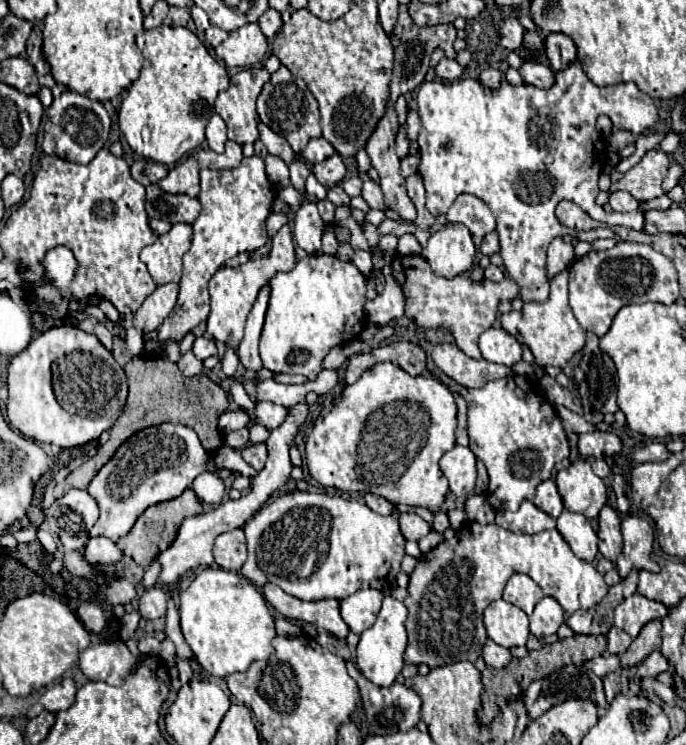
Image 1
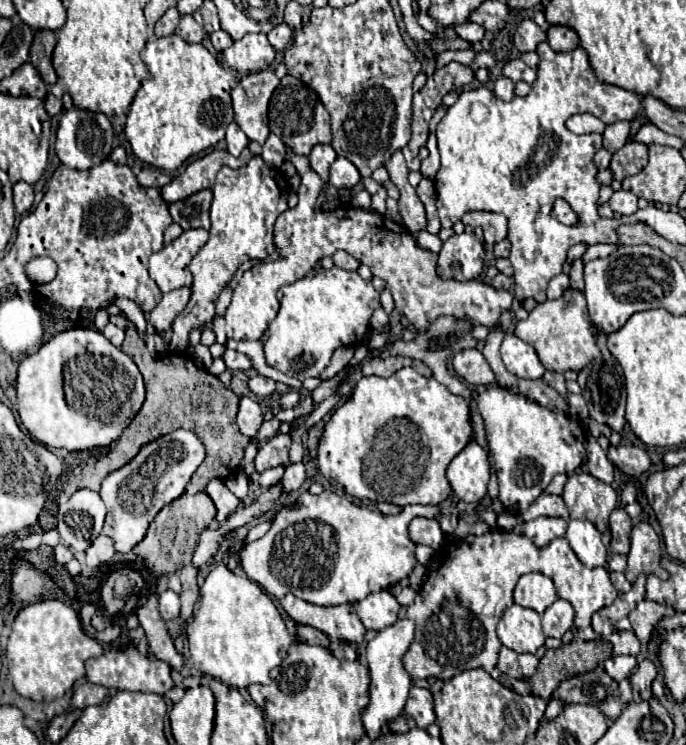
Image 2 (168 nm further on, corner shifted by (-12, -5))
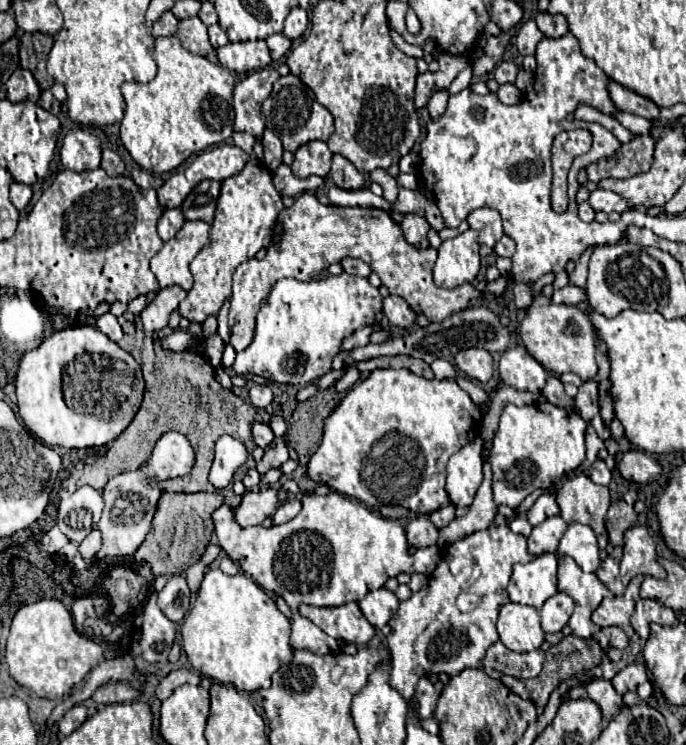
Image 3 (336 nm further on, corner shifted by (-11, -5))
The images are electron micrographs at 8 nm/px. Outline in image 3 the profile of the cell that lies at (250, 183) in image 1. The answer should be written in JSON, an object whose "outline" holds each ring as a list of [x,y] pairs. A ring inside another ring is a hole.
{"outline":[[[247,163],[239,175],[223,181],[211,229],[211,245],[205,247],[191,263],[195,283],[183,303],[179,303],[181,317],[187,317],[193,323],[203,323],[209,315],[219,313],[221,305],[231,297],[231,277],[237,265],[255,257],[259,249],[271,243],[271,227],[281,209],[281,195],[273,187],[271,171],[263,165]]]}

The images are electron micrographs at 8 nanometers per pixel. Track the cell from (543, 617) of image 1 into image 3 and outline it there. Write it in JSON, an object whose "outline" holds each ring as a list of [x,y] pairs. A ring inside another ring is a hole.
{"outline":[[[555,593],[551,599],[547,599],[547,603],[539,611],[543,631],[545,633],[561,631],[567,625],[573,613],[573,607],[575,607],[575,601],[565,593]]]}

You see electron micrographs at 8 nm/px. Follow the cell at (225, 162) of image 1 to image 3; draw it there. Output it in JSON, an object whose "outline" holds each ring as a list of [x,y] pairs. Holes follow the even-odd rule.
{"outline":[[[217,145],[209,151],[203,151],[197,155],[197,159],[183,171],[191,181],[191,185],[197,185],[203,179],[217,179],[223,181],[243,169],[243,165],[249,161],[249,155],[241,151],[235,145]]]}

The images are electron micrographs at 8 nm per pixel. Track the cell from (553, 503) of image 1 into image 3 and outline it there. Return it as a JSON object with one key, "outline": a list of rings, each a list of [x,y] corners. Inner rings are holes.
{"outline":[[[545,493],[545,495],[541,495],[541,497],[533,503],[533,507],[527,511],[527,521],[531,523],[531,527],[535,527],[535,525],[539,525],[539,523],[543,523],[545,519],[555,517],[555,515],[559,515],[559,505],[555,503],[555,497],[553,497],[551,493]]]}

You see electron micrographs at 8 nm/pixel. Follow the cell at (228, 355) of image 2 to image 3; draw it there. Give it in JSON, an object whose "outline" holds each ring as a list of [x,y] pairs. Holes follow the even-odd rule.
{"outline":[[[341,273],[337,277],[325,277],[317,281],[297,281],[297,279],[281,279],[277,281],[269,295],[263,299],[261,309],[257,313],[257,329],[253,343],[237,353],[237,359],[233,363],[235,373],[239,375],[259,375],[271,381],[279,383],[289,383],[289,385],[307,385],[317,381],[317,377],[323,377],[325,373],[331,371],[331,359],[335,353],[339,353],[341,343],[345,337],[349,337],[353,331],[375,323],[375,313],[381,311],[383,299],[375,287],[363,277],[355,277],[349,273]]]}

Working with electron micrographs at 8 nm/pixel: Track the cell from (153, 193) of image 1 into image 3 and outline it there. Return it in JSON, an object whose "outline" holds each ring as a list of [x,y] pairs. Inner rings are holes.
{"outline":[[[205,179],[203,183],[199,183],[199,187],[195,187],[195,191],[191,191],[191,195],[187,195],[187,199],[181,205],[185,219],[189,221],[201,219],[205,223],[213,223],[219,191],[221,191],[221,181]]]}

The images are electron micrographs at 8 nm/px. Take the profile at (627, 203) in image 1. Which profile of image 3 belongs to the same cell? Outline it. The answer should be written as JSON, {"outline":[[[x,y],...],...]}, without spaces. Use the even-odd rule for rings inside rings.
{"outline":[[[593,189],[593,191],[589,193],[587,203],[589,203],[595,211],[603,211],[603,213],[611,213],[611,211],[623,213],[623,211],[627,211],[627,207],[629,207],[629,203],[627,203],[621,195],[613,193],[613,191],[605,191],[605,189]]]}

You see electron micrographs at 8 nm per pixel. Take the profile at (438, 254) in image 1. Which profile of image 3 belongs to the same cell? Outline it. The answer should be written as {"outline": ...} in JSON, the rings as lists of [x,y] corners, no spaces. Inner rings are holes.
{"outline":[[[467,229],[465,233],[447,239],[439,247],[439,257],[433,267],[433,281],[439,287],[459,287],[469,283],[479,273],[479,243],[477,231]]]}

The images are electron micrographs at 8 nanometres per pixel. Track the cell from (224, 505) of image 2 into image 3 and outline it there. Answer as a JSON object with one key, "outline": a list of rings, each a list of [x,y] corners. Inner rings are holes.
{"outline":[[[335,491],[325,497],[317,493],[303,495],[303,509],[295,519],[283,525],[241,527],[235,523],[233,509],[225,503],[213,513],[213,521],[221,549],[225,549],[233,561],[239,561],[241,569],[253,577],[257,585],[283,595],[291,607],[291,647],[307,649],[315,655],[337,653],[339,645],[333,637],[299,615],[297,609],[301,603],[337,607],[349,601],[361,601],[369,591],[383,587],[389,577],[397,577],[399,573],[431,575],[441,559],[439,551],[409,553],[405,529],[397,519],[385,519]]]}

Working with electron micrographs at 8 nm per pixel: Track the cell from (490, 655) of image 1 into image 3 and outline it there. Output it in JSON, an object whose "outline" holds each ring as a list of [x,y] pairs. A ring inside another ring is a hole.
{"outline":[[[501,641],[493,643],[485,657],[483,657],[483,669],[485,671],[501,671],[503,675],[511,675],[517,679],[531,679],[537,677],[543,663],[543,649],[535,649],[529,653],[515,653],[509,651]]]}

